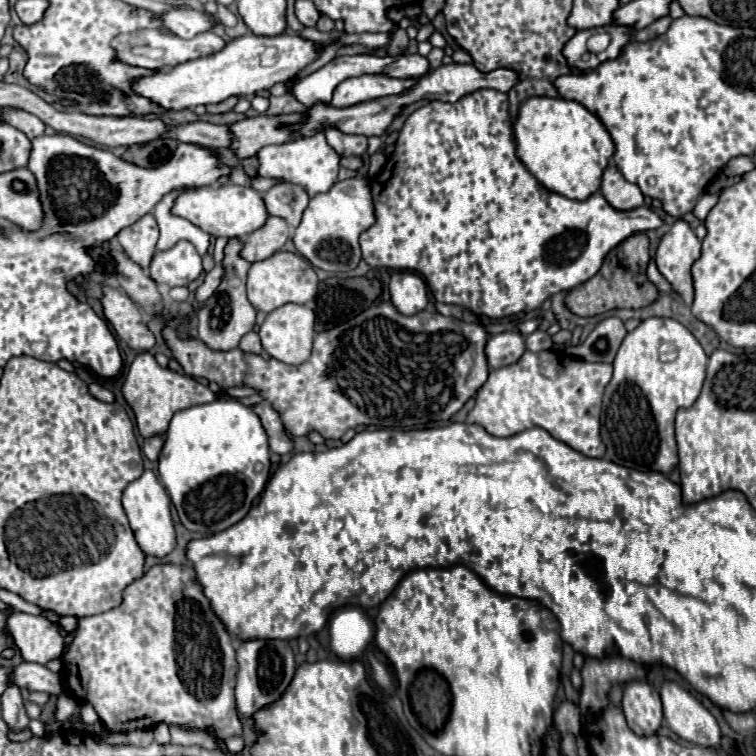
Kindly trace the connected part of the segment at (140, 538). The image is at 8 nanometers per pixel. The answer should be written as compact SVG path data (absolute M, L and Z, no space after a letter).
M145 470L137 480L133 480L123 490L123 510L129 518L135 540L145 554L165 558L175 548L175 528L173 528L173 518L171 518L171 500L167 496L167 490L161 486L161 482L157 480L157 476L151 470Z

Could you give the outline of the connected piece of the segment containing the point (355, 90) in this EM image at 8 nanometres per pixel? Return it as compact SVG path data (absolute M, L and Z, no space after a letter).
M363 74L357 78L347 78L333 92L331 104L335 108L345 108L345 106L353 106L359 102L375 100L381 96L401 94L403 90L411 88L415 82L417 80L399 80L399 78L383 76L383 74Z

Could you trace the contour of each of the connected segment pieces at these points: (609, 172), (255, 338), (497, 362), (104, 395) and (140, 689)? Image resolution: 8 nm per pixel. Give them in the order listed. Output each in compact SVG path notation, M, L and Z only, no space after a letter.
M613 162L605 168L599 190L607 198L607 202L617 210L631 210L643 206L643 194L639 186L627 182Z
M247 332L243 338L241 338L241 342L239 342L239 348L243 350L243 352L251 352L251 354L259 354L261 350L263 350L263 346L261 346L261 342L259 342L259 334L257 332Z
M501 332L489 336L485 346L487 364L491 370L517 362L523 352L525 352L525 342L519 332Z
M93 383L88 388L91 395L103 402L113 403L115 401L113 393L98 383Z
M157 564L153 566L143 578L135 580L127 590L125 590L125 598L123 602L113 608L107 610L103 614L95 614L95 616L87 616L79 620L79 630L75 632L75 640L65 656L67 660L67 668L63 668L63 672L67 672L67 678L63 678L63 682L67 682L67 688L73 692L75 698L79 698L81 702L91 702L99 714L99 718L103 720L103 724L107 726L109 732L129 732L129 730L143 730L147 726L165 722L165 724L173 724L173 726L181 726L181 728L209 728L213 726L217 736L227 740L229 736L241 736L241 722L237 718L237 710L235 710L235 676L237 676L237 660L235 660L235 644L231 634L225 630L225 624L217 618L217 614L213 614L209 600L205 598L201 584L197 582L197 576L193 574L191 566L177 566L177 564Z

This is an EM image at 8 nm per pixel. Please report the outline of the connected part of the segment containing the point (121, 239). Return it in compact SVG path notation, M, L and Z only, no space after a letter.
M153 214L141 216L133 226L127 226L125 230L121 230L121 234L117 234L117 242L121 244L125 254L133 262L137 262L143 270L149 268L149 262L155 254L157 238L159 238L159 228Z

